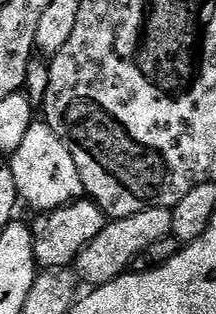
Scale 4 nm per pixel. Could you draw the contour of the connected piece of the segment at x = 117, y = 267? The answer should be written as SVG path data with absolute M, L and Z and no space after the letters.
M155 207L142 209L142 213L130 213L130 217L122 217L108 222L106 229L94 237L82 249L82 253L75 261L74 270L81 284L89 283L89 288L105 287L113 283L131 268L134 257L147 249L151 243L162 241L162 237L172 234L172 213L169 208Z

